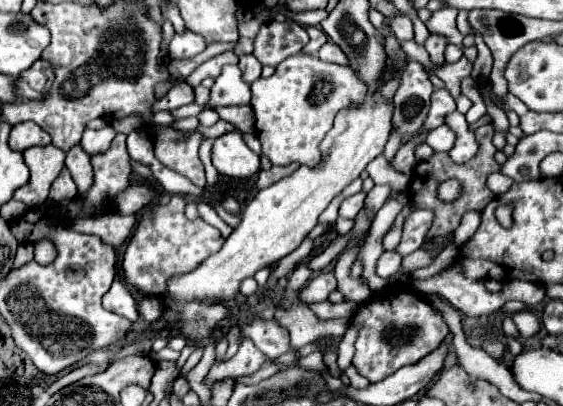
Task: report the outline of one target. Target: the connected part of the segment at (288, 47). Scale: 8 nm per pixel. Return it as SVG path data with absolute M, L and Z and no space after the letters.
M287 19L287 21L267 21L261 25L255 37L255 51L253 55L259 59L261 65L277 67L283 59L299 53L309 41L307 31L303 25Z

